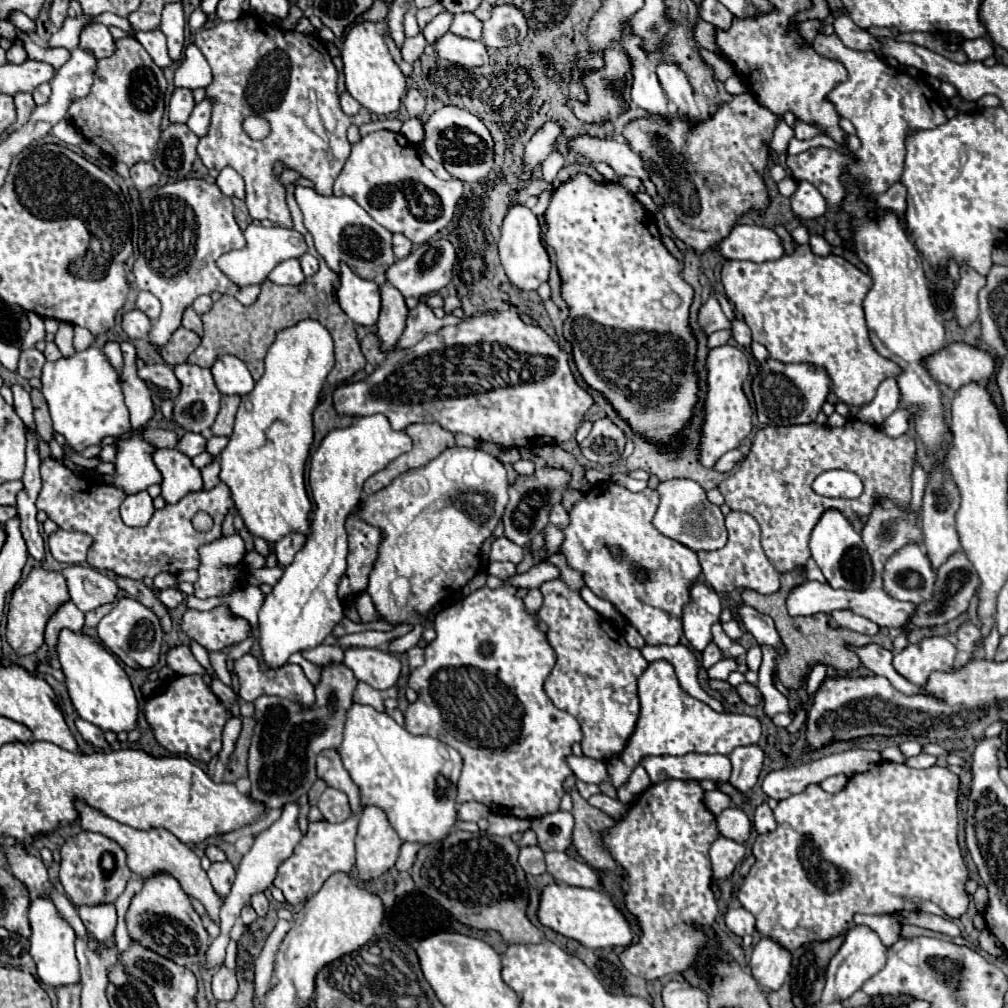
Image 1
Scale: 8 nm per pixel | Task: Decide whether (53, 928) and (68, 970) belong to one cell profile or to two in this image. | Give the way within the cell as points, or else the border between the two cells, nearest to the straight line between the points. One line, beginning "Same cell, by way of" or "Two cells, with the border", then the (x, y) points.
Same cell, by way of (57, 949)

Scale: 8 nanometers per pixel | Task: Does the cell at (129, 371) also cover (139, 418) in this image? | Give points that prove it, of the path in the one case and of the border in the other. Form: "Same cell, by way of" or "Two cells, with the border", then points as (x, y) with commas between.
Same cell, by way of (137, 401)

